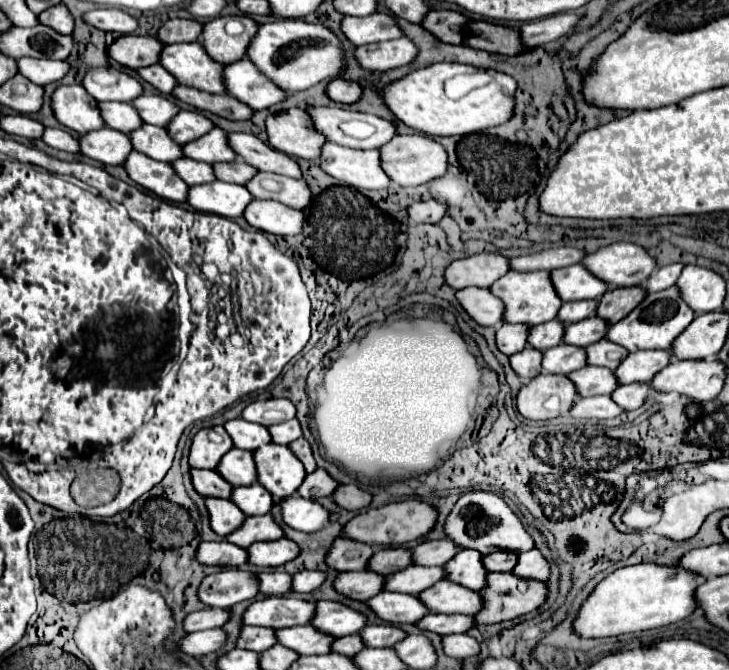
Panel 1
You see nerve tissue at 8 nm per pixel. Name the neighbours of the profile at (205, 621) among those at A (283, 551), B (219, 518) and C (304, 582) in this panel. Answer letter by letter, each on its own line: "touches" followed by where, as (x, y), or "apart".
A: apart
B: apart
C: apart

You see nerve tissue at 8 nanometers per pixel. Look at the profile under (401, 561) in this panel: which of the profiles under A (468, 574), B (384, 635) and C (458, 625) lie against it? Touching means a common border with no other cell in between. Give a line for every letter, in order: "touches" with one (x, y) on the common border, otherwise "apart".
A: apart
B: apart
C: apart

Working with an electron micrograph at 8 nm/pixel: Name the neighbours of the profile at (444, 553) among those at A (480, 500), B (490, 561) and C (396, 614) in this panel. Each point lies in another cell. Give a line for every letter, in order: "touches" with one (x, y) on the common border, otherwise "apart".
A: touches (454, 542)
B: apart
C: apart

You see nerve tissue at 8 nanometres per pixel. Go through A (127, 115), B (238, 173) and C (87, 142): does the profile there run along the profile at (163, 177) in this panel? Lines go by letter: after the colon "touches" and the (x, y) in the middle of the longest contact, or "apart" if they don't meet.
A: apart
B: apart
C: touches (127, 158)

